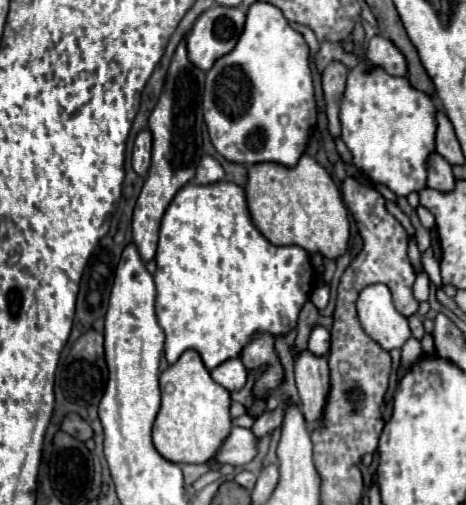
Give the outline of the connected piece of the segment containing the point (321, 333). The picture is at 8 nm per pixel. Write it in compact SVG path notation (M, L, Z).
M316 327L308 341L308 351L314 355L326 355L330 349L330 333L326 327Z

